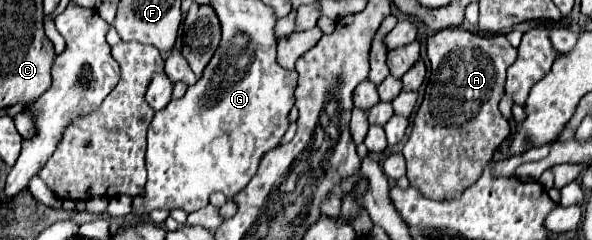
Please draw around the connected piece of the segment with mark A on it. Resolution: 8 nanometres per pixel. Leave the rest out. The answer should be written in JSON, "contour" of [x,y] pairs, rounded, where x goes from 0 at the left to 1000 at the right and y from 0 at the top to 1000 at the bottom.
{"contour":[[[752,117],[721,167],[721,233],[728,258],[728,317],[718,367],[718,408],[701,475],[691,583],[681,608],[688,675],[691,767],[701,775],[721,825],[769,825],[775,792],[785,792],[809,742],[816,692],[833,658],[836,617],[863,558],[856,492],[843,467],[843,417],[853,392],[853,300],[870,258],[873,208],[856,175],[850,142],[806,150],[792,125]]]}

